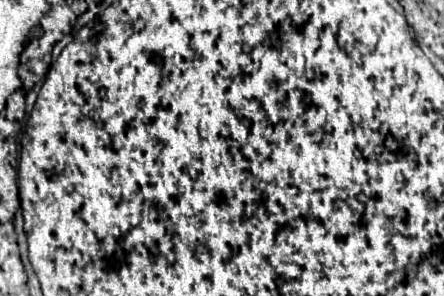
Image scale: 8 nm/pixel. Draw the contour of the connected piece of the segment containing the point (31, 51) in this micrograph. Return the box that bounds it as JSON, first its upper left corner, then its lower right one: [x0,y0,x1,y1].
[20,34,52,59]

